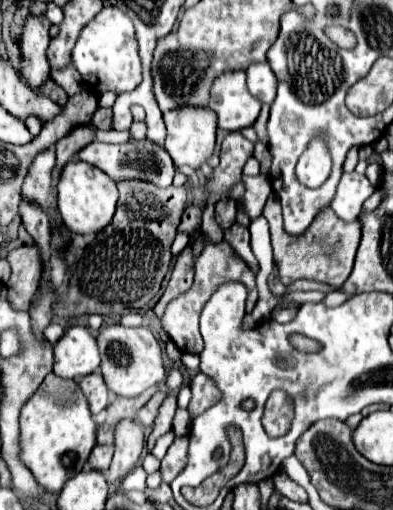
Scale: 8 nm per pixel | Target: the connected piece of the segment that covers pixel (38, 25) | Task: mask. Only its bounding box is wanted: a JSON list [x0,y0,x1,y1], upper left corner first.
[20,16,50,86]

